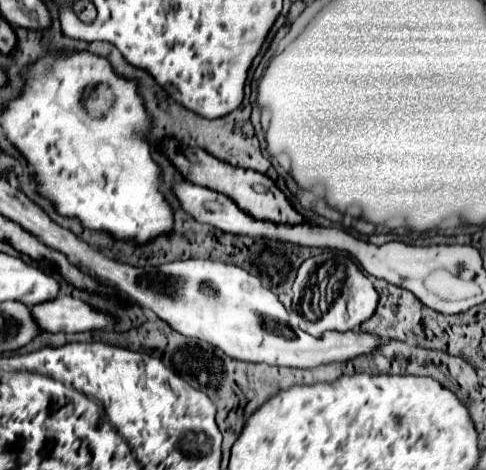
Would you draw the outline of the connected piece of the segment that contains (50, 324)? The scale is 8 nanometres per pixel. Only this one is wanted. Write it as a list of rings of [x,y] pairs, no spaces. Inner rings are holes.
[[[66,295],[30,307],[30,315],[34,323],[48,333],[78,333],[114,325],[114,317],[98,313],[84,301]]]

